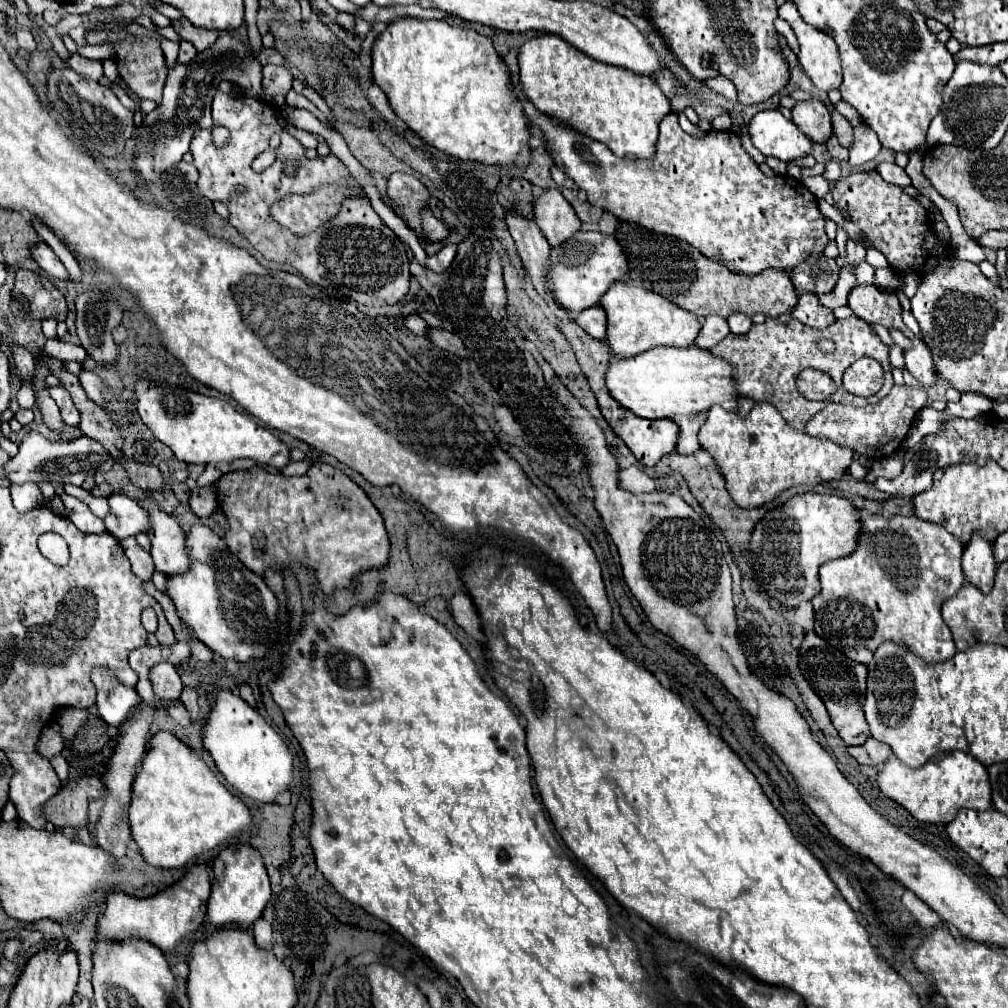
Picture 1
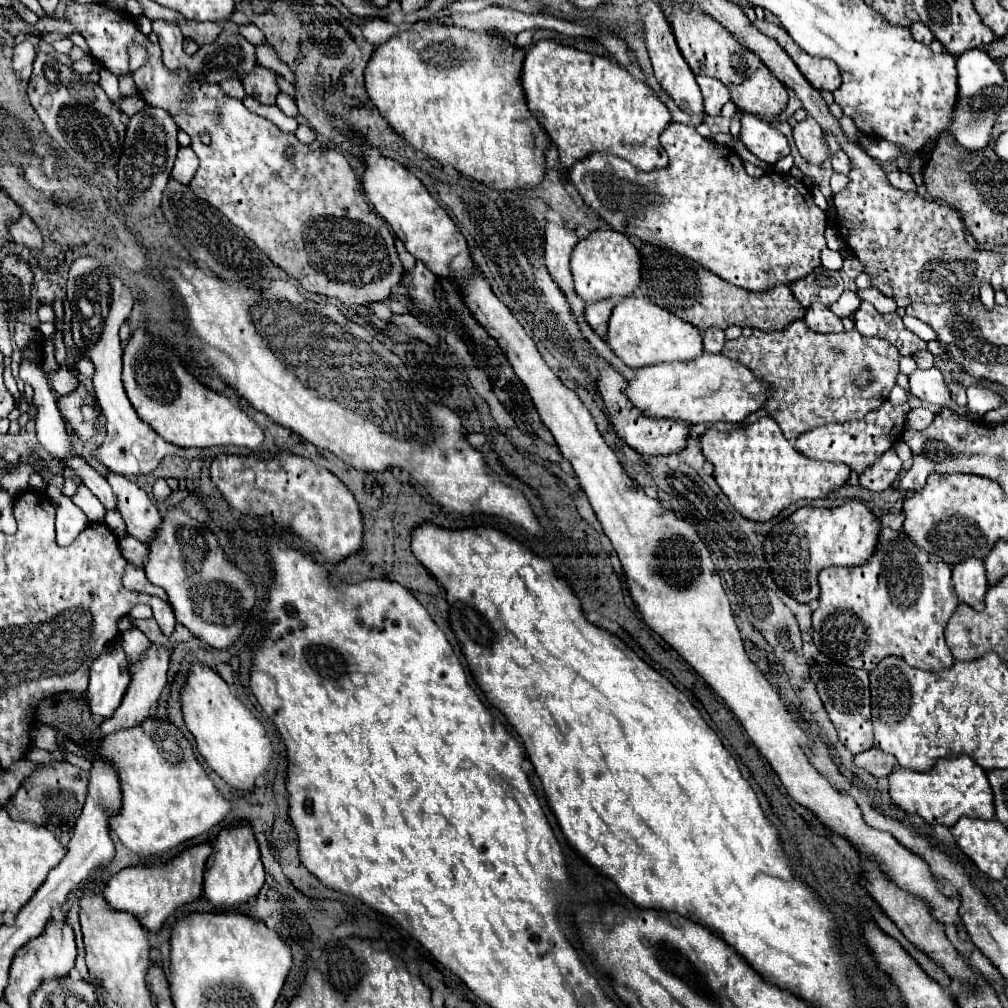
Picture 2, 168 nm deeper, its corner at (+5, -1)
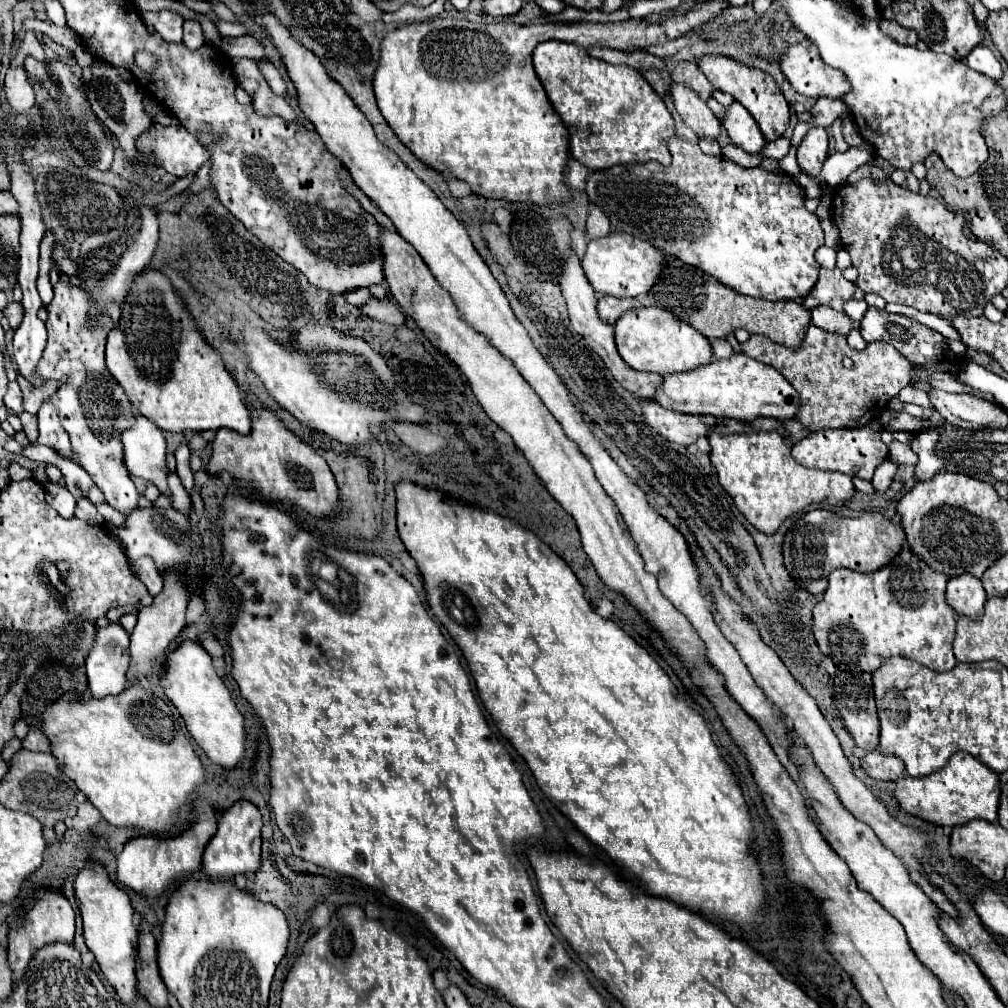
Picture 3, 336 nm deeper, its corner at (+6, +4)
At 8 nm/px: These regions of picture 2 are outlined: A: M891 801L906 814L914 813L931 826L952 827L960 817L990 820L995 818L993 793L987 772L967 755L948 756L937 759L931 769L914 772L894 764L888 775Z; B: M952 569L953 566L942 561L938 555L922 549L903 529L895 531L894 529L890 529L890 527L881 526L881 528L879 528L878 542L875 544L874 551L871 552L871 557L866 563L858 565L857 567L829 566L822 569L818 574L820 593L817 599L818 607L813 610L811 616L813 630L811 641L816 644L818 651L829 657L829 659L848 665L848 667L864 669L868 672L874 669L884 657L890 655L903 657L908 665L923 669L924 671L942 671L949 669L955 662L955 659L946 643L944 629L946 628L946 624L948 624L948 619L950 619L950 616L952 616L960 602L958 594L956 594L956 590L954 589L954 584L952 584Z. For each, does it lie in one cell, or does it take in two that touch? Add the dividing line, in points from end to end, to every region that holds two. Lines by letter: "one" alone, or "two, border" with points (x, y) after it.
A: one
B: one

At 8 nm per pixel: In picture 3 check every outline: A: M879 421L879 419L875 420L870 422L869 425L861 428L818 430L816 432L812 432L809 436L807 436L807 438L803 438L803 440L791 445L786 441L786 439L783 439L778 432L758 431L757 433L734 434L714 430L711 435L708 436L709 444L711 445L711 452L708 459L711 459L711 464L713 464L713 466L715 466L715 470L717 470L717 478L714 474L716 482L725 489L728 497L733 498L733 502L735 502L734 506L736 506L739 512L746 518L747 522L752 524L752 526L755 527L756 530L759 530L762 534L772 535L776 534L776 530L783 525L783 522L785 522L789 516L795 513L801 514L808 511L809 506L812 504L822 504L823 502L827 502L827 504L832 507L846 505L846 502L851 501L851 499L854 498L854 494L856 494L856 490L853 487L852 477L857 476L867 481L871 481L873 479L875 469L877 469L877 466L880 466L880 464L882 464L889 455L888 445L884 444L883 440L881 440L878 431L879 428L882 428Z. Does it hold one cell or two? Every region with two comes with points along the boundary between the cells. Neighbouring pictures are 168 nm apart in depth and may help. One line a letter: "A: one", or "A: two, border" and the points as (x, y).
A: two, border (789, 444), (789, 453), (802, 465), (815, 469), (847, 473), (851, 477)

